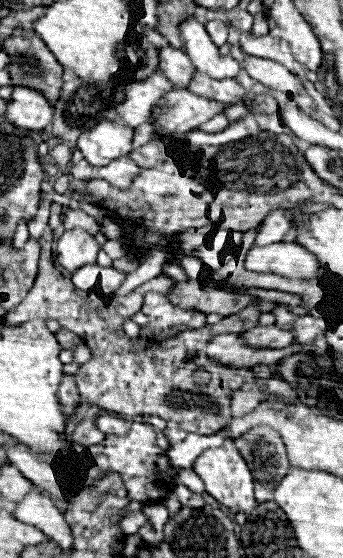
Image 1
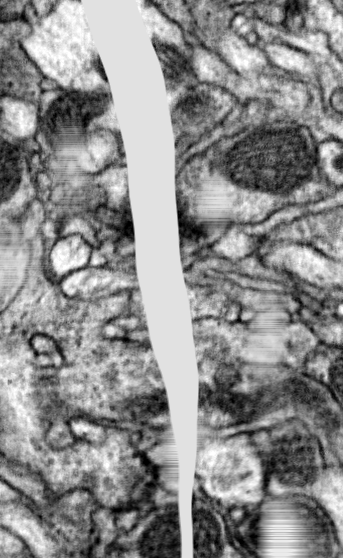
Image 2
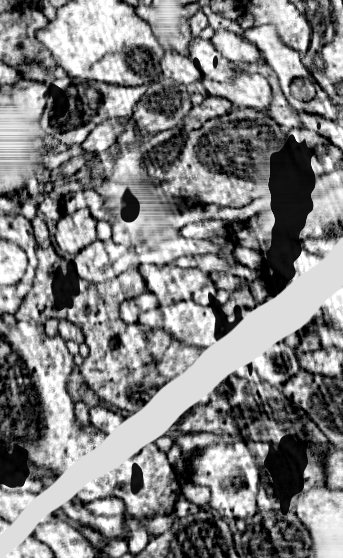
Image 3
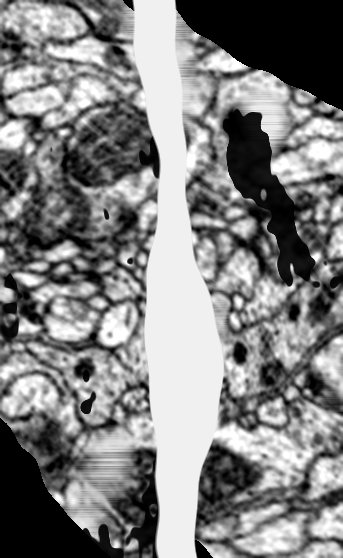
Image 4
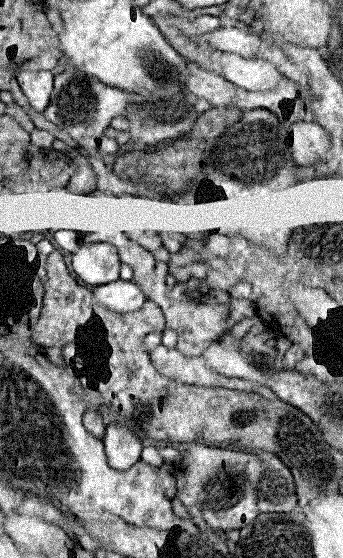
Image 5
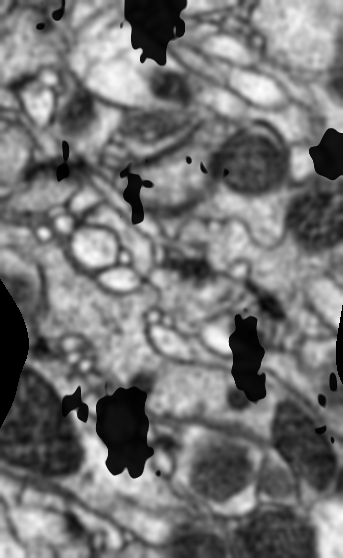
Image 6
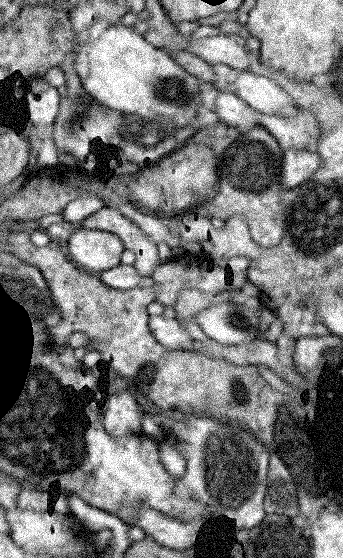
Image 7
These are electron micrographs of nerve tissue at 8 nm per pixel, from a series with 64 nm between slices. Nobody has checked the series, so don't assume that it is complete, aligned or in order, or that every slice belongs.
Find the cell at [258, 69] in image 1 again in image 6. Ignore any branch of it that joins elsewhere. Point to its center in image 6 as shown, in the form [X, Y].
[225, 46]

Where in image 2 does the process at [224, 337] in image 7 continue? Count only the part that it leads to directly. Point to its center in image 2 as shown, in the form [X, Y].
[294, 340]

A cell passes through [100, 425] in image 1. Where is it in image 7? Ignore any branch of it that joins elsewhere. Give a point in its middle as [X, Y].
[122, 417]

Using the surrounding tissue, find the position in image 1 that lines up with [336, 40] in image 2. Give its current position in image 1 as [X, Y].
[297, 49]

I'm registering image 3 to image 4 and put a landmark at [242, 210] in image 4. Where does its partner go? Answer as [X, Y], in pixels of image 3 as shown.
[246, 259]

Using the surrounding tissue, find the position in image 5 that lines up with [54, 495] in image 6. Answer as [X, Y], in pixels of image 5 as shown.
[56, 512]

